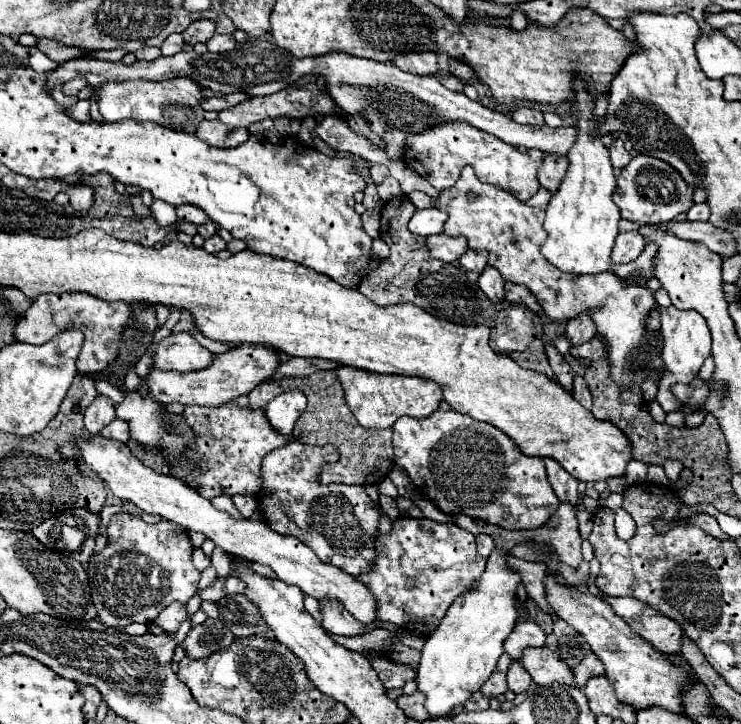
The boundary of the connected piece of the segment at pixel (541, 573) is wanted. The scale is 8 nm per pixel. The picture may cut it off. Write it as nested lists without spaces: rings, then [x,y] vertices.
[[[513,555],[507,557],[507,563],[521,575],[521,581],[529,593],[529,597],[547,613],[553,615],[553,609],[549,607],[547,599],[545,599],[545,589],[543,589],[543,579],[545,579],[545,565],[543,563],[533,563],[533,561],[525,561],[525,559],[517,559]]]

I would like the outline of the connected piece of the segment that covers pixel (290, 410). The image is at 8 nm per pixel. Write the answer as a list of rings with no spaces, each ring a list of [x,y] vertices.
[[[293,389],[293,391],[277,395],[265,407],[265,415],[275,429],[283,431],[283,435],[291,435],[293,425],[295,425],[297,417],[305,411],[305,407],[307,407],[305,393],[299,389]]]

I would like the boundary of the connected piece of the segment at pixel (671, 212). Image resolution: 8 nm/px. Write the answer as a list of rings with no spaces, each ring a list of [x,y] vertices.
[[[637,155],[617,177],[615,203],[621,209],[621,217],[637,225],[667,223],[673,221],[679,213],[687,213],[687,209],[693,205],[693,191],[695,189],[687,185],[669,163],[649,155]]]

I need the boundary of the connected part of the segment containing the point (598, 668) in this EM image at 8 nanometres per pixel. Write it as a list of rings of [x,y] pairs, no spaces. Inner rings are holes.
[[[589,653],[589,655],[573,669],[573,679],[575,679],[575,685],[577,685],[579,689],[583,689],[583,687],[585,687],[585,681],[587,681],[589,677],[603,675],[603,673],[605,673],[603,663],[601,663],[593,653]]]

